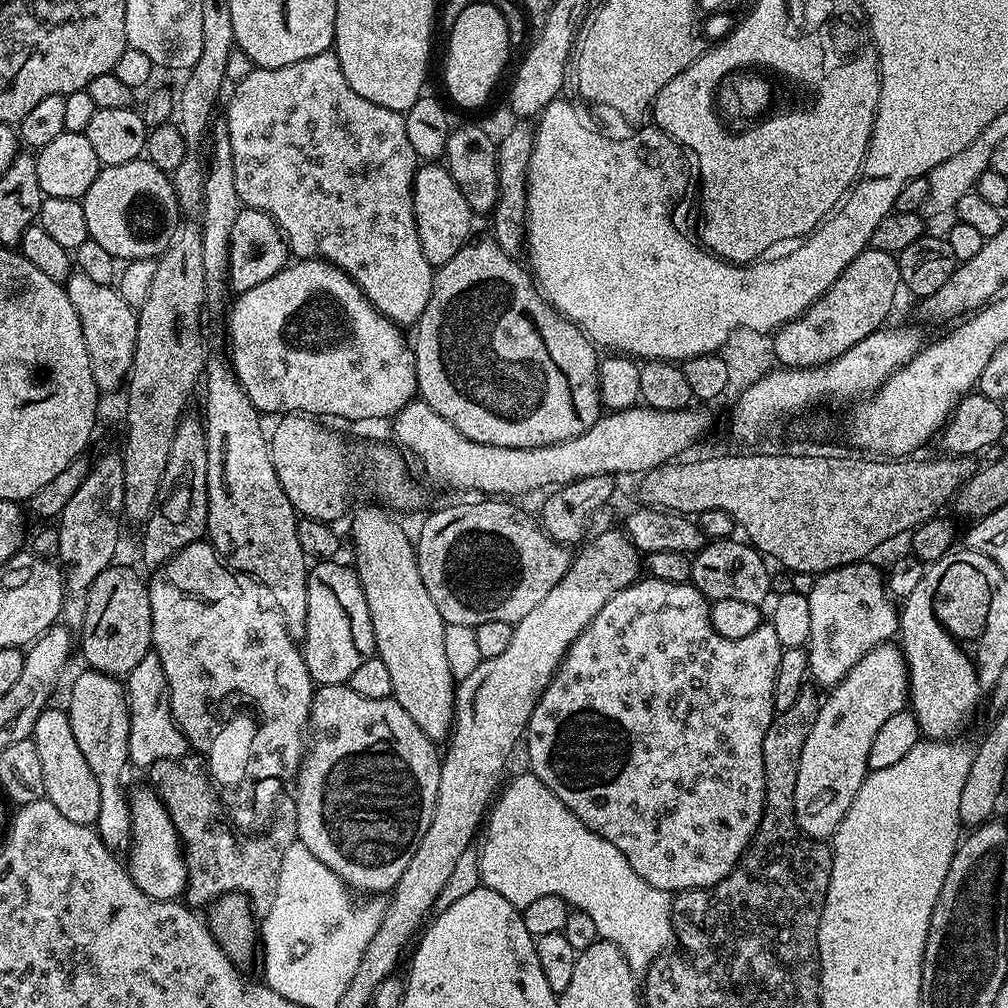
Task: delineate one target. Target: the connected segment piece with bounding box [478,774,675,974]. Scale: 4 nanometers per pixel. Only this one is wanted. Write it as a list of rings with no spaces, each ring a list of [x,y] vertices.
[[[516,776],[507,784],[508,781],[495,797],[482,828],[484,845],[478,848],[481,885],[502,894],[506,902],[521,910],[546,894],[562,897],[568,905],[594,918],[600,939],[609,940],[620,947],[632,972],[647,972],[648,965],[665,955],[671,949],[668,947],[674,944],[669,893],[638,878],[638,874],[634,874],[634,866],[626,862],[626,854],[622,854],[614,842],[606,842],[606,838],[586,827],[537,776]]]

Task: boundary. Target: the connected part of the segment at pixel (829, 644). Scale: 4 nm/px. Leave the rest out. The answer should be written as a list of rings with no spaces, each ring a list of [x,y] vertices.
[[[872,562],[844,564],[841,568],[819,573],[813,580],[816,581],[812,589],[806,592],[810,602],[810,638],[806,645],[808,671],[821,689],[831,690],[843,682],[867,652],[897,635],[900,614],[886,591],[885,573],[879,572]]]

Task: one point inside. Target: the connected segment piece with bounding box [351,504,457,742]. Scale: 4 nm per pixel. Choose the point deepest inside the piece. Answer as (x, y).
(408, 630)

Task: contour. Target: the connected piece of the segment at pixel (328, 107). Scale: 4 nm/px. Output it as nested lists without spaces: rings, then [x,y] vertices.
[[[332,50],[314,54],[314,58],[302,58],[302,62],[290,62],[290,66],[281,68],[253,67],[252,72],[246,74],[246,78],[242,78],[242,82],[238,82],[231,91],[226,123],[230,134],[230,146],[234,149],[234,186],[238,189],[241,205],[270,214],[270,218],[274,218],[274,222],[284,233],[288,251],[293,257],[302,260],[327,260],[336,268],[341,268],[387,320],[401,326],[415,325],[422,310],[426,310],[426,302],[430,302],[434,266],[426,262],[426,254],[422,254],[416,229],[412,183],[416,177],[418,157],[414,154],[414,146],[410,146],[410,138],[406,138],[406,122],[403,115],[394,110],[386,110],[382,106],[374,106],[374,102],[366,102],[366,98],[354,94],[354,90],[350,90],[350,82],[346,82],[346,74],[342,74],[342,66],[335,51]]]

